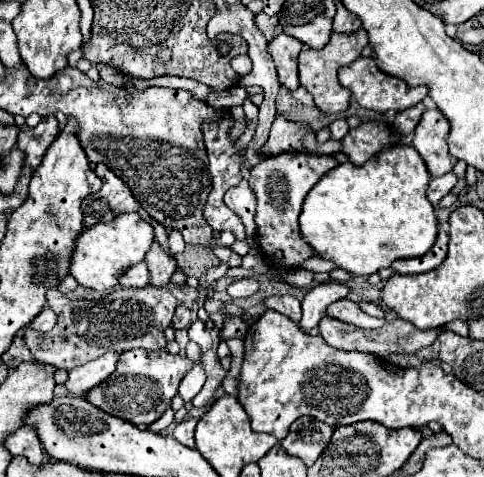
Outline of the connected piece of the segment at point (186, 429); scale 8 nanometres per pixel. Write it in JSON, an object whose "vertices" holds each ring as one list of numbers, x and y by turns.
{"vertices":[[187,419,183,423,177,423,175,431,173,431,173,437,187,445,187,447,195,447,195,439,193,439,193,431,195,431,195,425,197,425,197,419]]}

